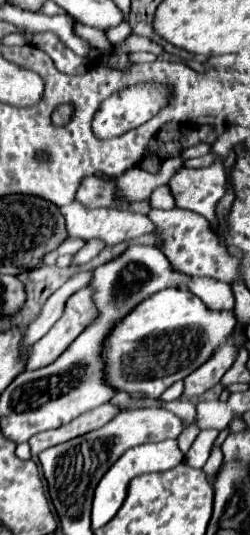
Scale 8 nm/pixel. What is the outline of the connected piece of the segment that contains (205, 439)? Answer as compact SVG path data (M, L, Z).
M204 429L200 431L200 435L196 437L196 441L192 443L190 451L186 453L186 463L190 463L192 467L204 467L204 463L208 461L208 455L210 455L210 449L212 449L212 443L216 441L220 431L216 429Z

